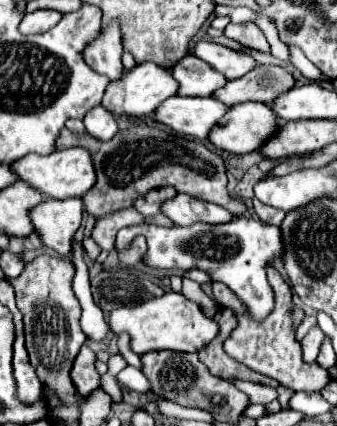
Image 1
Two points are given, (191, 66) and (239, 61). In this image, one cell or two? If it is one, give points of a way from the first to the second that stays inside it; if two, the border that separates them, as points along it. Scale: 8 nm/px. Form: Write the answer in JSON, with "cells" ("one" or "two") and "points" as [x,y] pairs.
{"cells":"two","points":[[192,53],[197,55],[197,58],[208,62],[217,72],[224,74],[228,81]]}

